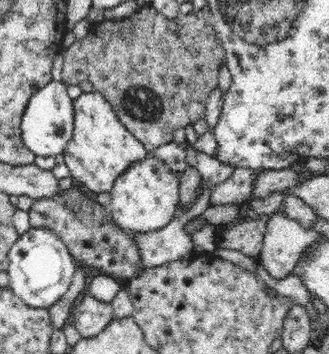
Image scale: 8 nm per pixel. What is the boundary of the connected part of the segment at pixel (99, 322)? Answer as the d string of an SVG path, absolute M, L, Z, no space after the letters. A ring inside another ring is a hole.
M87 294L73 307L70 322L82 338L95 338L114 320L112 303L97 300Z

